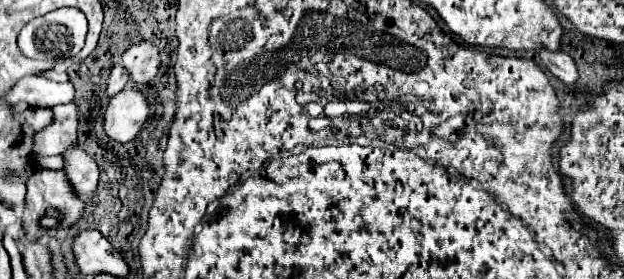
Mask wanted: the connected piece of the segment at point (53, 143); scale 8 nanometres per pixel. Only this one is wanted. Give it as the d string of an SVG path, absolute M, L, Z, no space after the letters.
M62 104L54 106L54 120L46 128L38 130L34 134L34 154L38 156L54 156L70 148L76 140L76 128L78 128L78 118L76 118L76 104Z

